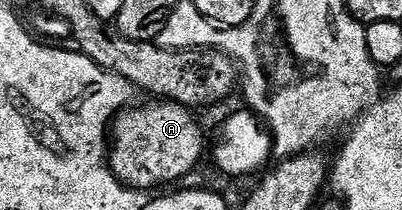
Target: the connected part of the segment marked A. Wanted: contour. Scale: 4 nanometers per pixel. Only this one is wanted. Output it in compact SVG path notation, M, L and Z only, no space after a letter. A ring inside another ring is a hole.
M170 100L158 103L145 108L125 108L117 112L111 121L111 172L124 187L131 190L151 190L189 175L200 164L207 150L209 136L190 107ZM163 170L167 173L161 173Z

